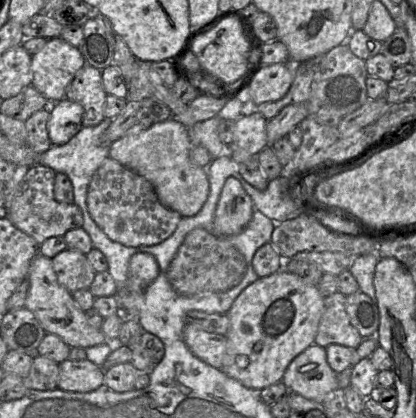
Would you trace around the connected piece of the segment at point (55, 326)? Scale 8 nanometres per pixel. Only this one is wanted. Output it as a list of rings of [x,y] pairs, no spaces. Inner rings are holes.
[[[38,253],[31,261],[27,278],[29,291],[24,307],[34,314],[46,333],[57,335],[70,348],[88,348],[107,342],[102,330],[88,323],[85,312],[78,307],[72,294],[59,284],[50,258]]]

